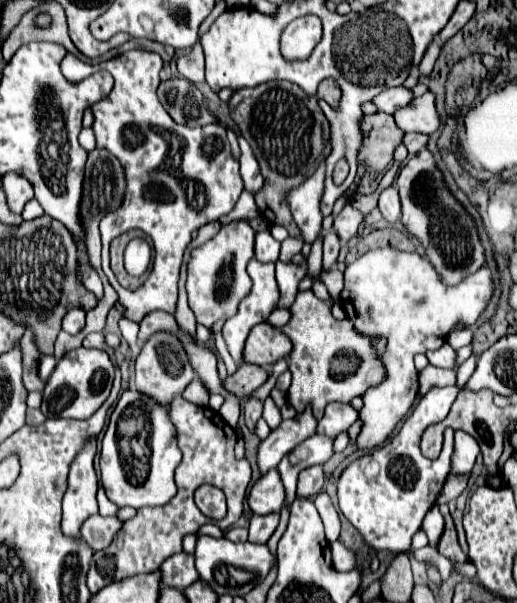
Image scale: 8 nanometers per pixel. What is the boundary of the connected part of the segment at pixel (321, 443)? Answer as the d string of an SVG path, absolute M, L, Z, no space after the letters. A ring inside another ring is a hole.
M320 434L310 436L300 446L296 446L280 464L278 472L282 476L286 488L286 506L296 500L296 482L298 472L314 464L326 464L334 456L334 438L326 438Z

